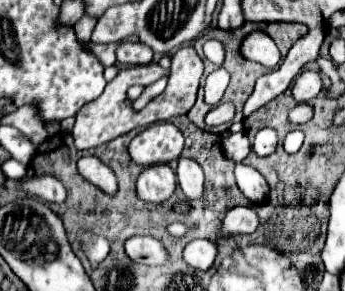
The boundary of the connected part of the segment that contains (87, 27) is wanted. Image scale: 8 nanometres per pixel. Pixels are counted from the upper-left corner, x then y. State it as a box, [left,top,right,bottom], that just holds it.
[73,16,95,46]

